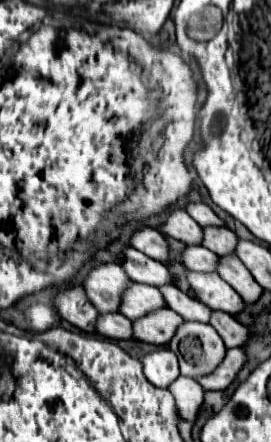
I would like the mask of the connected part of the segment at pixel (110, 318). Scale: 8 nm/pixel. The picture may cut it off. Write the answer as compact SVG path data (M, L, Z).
M118 312L98 314L96 334L114 338L114 340L126 340L126 338L132 338L132 326L130 326L130 320L126 316L120 316Z

